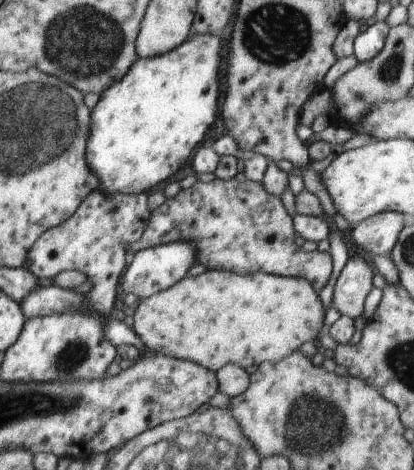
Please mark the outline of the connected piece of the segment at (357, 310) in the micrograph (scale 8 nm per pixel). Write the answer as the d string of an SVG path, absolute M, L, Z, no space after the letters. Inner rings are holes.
M350 254L346 265L340 272L334 289L333 302L334 306L340 311L340 314L349 316L353 319L358 318L358 316L363 316L366 297L374 288L372 285L372 278L375 273L374 264L372 264L366 256L362 254Z

